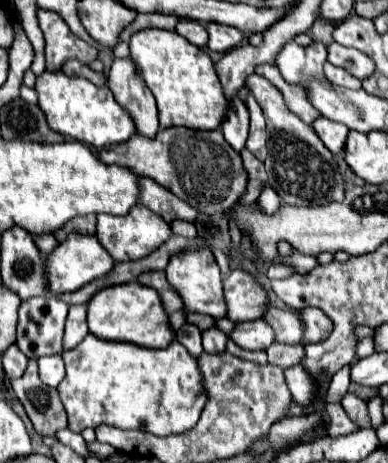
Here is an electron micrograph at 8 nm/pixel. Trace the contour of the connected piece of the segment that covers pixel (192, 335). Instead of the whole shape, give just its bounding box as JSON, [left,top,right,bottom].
[176,324,204,356]

